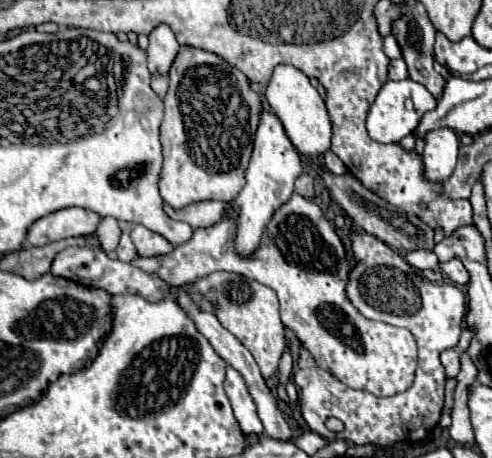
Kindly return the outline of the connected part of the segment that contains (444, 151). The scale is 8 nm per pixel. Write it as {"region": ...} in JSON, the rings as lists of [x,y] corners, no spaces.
{"region":[[[436,128],[426,134],[424,142],[426,176],[432,182],[444,182],[456,166],[458,136],[452,128]]]}

